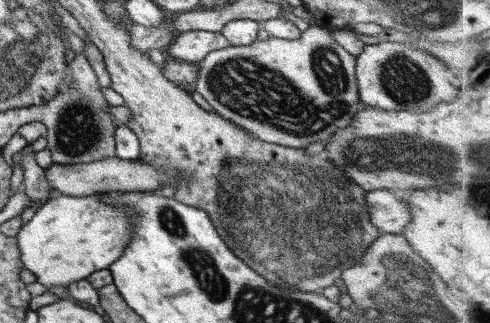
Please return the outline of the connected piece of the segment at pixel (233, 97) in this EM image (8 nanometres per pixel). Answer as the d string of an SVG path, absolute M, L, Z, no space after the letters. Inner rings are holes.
M320 25L309 26L306 31L303 31L299 39L283 39L269 37L266 40L254 41L251 45L231 46L228 45L223 49L210 51L200 63L200 75L195 80L195 91L200 93L214 111L222 115L225 119L236 123L244 130L251 131L253 135L257 135L259 139L267 143L279 144L285 147L306 148L311 143L329 139L338 129L347 127L355 114L361 109L362 104L358 92L358 83L356 80L356 55L349 53L342 45L337 43L337 40L327 28Z

